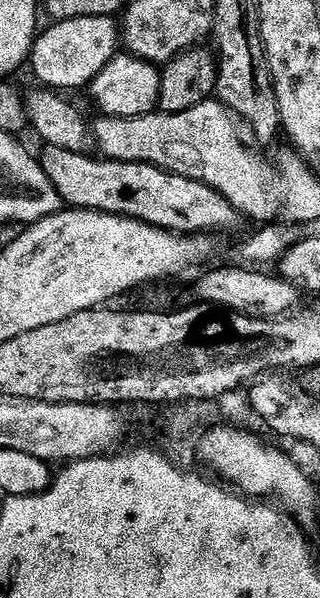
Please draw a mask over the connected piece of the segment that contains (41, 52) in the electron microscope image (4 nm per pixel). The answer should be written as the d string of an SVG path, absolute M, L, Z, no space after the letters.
M81 16L81 20L65 20L48 25L48 30L38 35L35 45L31 47L29 67L35 73L36 83L50 88L56 92L68 92L67 90L79 90L90 87L91 81L113 60L121 50L121 26L114 17L105 16Z

